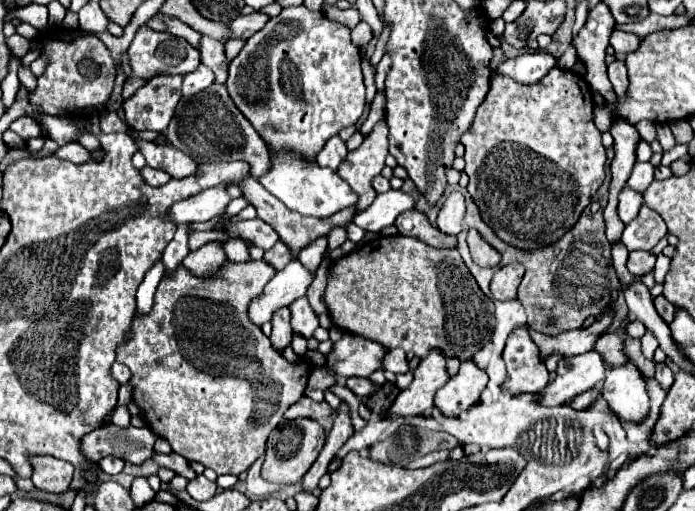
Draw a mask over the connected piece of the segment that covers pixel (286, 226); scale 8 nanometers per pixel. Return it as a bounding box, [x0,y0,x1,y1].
[238,176,356,258]

